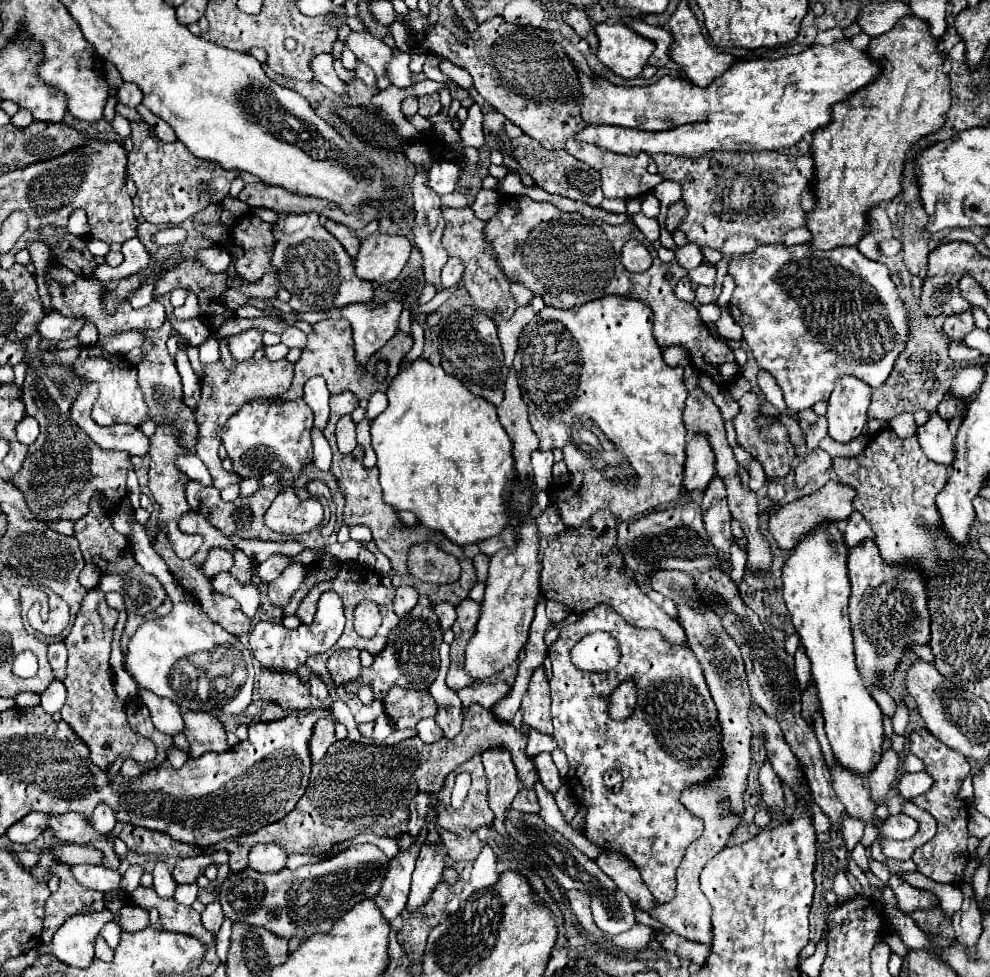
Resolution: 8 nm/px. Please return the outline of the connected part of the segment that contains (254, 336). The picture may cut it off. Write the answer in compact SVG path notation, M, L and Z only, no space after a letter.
M247 330L229 338L229 350L237 362L253 358L253 352L261 346L259 330Z

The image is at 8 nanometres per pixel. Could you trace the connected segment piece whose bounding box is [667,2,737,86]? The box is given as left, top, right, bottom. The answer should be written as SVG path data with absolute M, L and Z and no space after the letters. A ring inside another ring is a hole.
M681 2L681 4L677 6L677 10L673 12L671 22L667 22L667 26L669 26L669 30L671 30L671 34L673 34L673 40L675 40L675 46L677 46L677 48L669 48L669 56L671 56L679 66L683 66L687 78L689 78L693 84L697 84L697 86L707 86L709 80L713 80L717 74L721 74L723 70L727 70L727 68L737 60L737 58L731 56L731 54L715 52L715 50L707 44L707 40L705 40L703 34L701 34L701 26L699 26L695 14L691 12L691 8L687 6L687 2Z

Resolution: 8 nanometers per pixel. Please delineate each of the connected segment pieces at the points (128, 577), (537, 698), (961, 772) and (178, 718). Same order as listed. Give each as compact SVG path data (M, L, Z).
M135 566L121 576L101 576L99 588L103 592L119 592L125 600L127 610L141 616L157 610L167 596L161 582L157 582L153 574L145 574L141 566Z
M539 666L531 680L529 680L529 688L523 696L521 702L521 710L523 710L523 722L543 734L553 734L553 726L551 726L551 694L549 694L549 682L545 676L543 666Z
M915 730L917 734L911 734L911 752L915 756L919 756L925 762L925 770L933 776L933 788L917 798L913 798L913 802L927 810L935 820L937 820L937 834L933 836L931 842L923 844L921 848L915 850L915 854L911 856L911 860L917 864L917 870L921 874L925 874L931 880L937 882L961 882L963 876L963 868L969 860L967 854L967 820L969 820L969 812L965 810L965 802L959 802L955 796L963 784L963 780L969 776L971 766L965 760L963 754L957 754L953 750L949 750L945 744L937 742L937 738L933 738L933 734L923 732L923 730Z
M139 688L139 696L141 696L141 700L145 698L145 706L149 708L153 724L157 730L161 730L163 734L169 734L169 736L175 736L175 734L185 730L181 710L173 700L159 698L159 696L155 696L147 690L141 690L141 688Z

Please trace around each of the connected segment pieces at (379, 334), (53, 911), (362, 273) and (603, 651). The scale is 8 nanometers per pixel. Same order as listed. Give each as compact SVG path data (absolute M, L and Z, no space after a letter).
M395 300L375 308L369 304L349 304L339 310L339 316L351 322L357 362L365 364L367 358L397 332L395 314L399 318L401 310L403 306Z
M39 862L37 866L33 866L31 874L33 874L33 878L39 878L39 880L47 880L49 874L59 876L57 897L48 899L45 905L45 915L55 916L45 916L44 928L41 933L43 944L51 944L51 938L53 938L55 930L63 924L63 920L67 916L73 916L73 914L79 914L79 912L101 912L101 910L105 910L105 896L95 892L95 890L79 886L77 880L71 878L67 864Z
M371 234L361 242L355 258L357 276L375 284L393 282L411 254L411 242L405 236Z
M593 632L575 646L575 666L589 672L605 672L619 662L615 638L607 632Z

